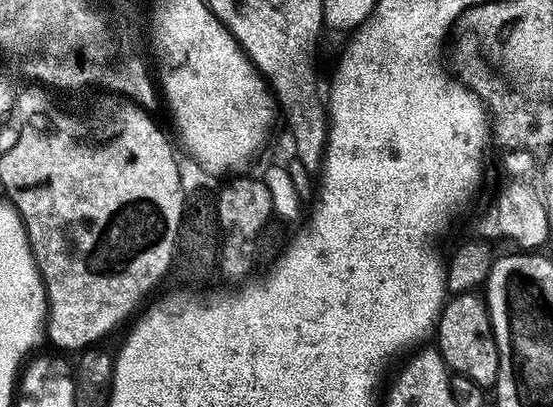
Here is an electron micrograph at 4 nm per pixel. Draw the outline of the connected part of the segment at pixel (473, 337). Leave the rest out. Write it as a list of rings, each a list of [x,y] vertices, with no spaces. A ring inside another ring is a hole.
[[[477,293],[453,295],[443,305],[436,323],[437,334],[436,349],[454,374],[468,376],[468,380],[476,380],[483,388],[493,387],[498,379],[498,345],[490,323],[490,311]]]

